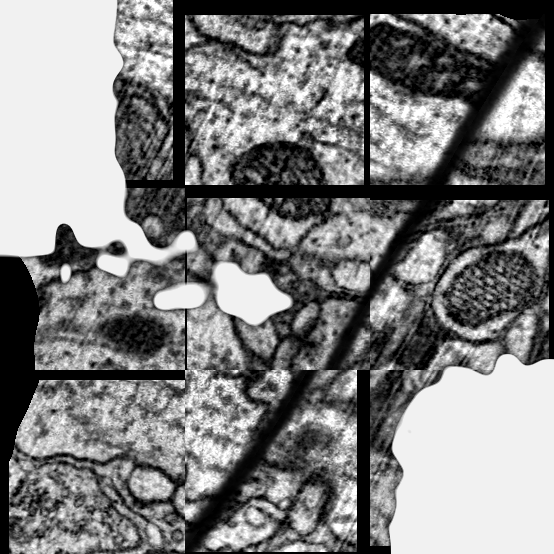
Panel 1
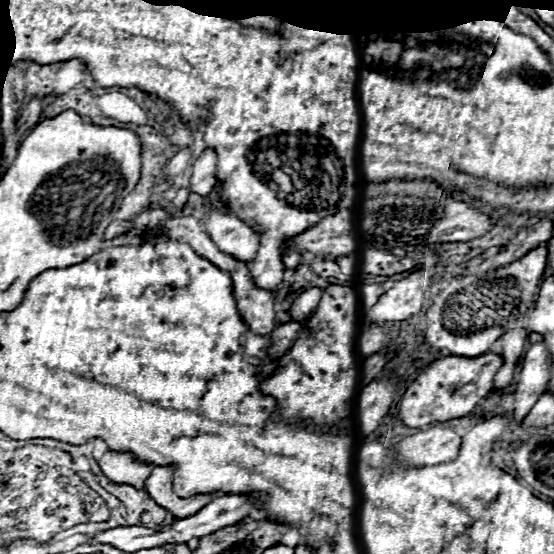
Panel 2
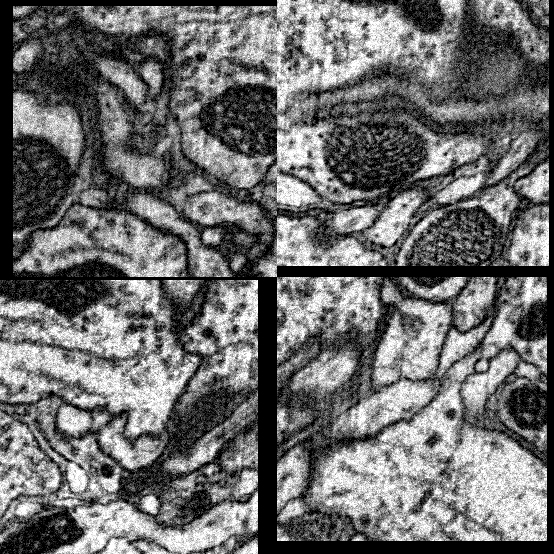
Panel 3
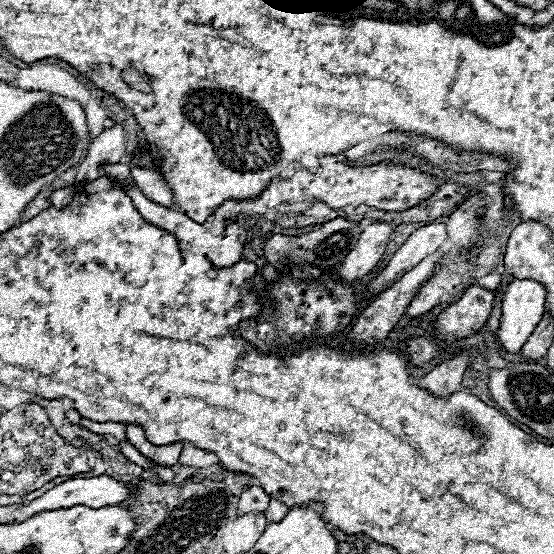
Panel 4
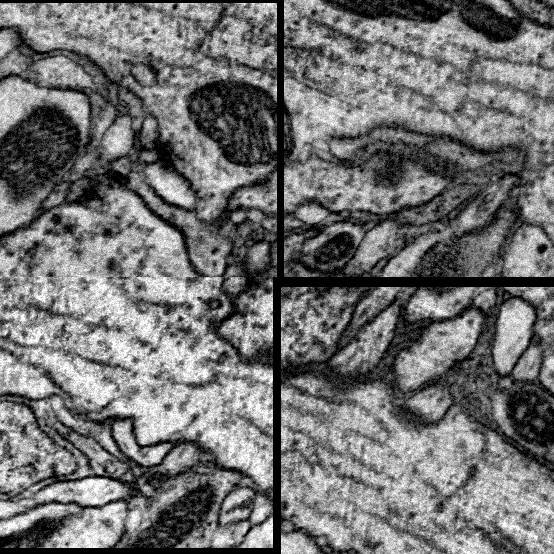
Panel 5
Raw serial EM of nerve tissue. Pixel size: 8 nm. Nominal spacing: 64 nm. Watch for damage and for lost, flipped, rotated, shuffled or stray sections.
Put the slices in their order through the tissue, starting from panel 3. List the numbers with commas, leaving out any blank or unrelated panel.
3, 1, 2, 5, 4

